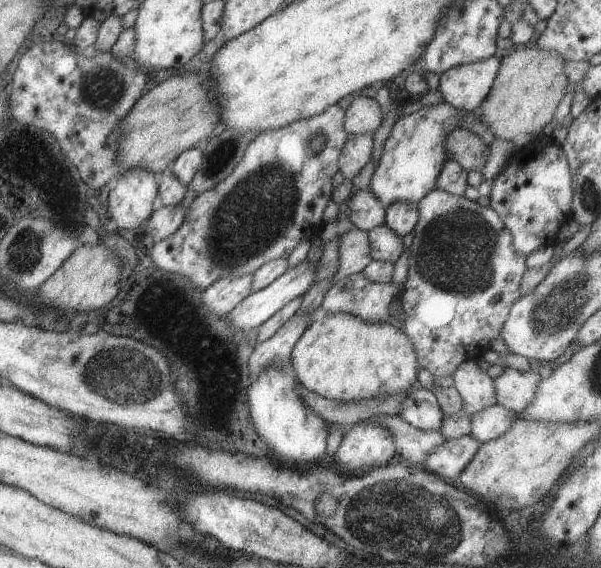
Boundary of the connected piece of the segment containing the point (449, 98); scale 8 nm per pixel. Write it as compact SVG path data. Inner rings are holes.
M501 54L475 64L455 66L439 76L439 94L443 102L459 112L475 112L489 96L495 76L501 68Z

